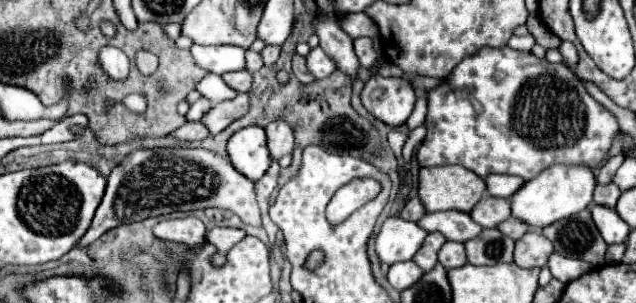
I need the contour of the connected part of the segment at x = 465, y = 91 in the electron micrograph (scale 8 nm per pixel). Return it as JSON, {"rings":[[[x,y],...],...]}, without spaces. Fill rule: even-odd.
{"rings":[[[482,47],[466,57],[450,77],[428,91],[428,113],[424,119],[426,139],[416,151],[420,167],[464,165],[482,179],[492,173],[518,175],[530,181],[554,163],[586,165],[596,169],[608,155],[614,137],[620,133],[616,115],[602,107],[582,85],[582,81],[564,63],[548,63],[532,51],[504,47]]]}

